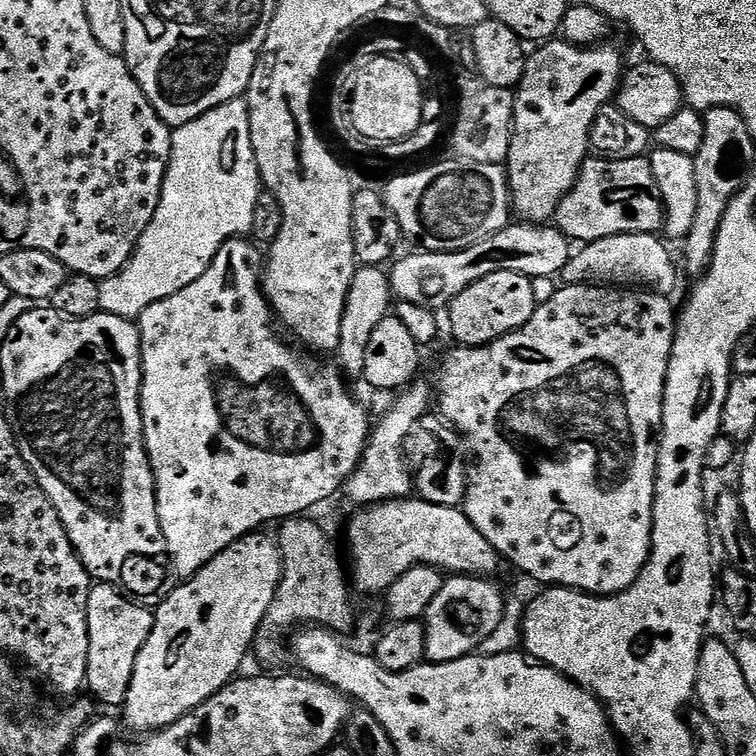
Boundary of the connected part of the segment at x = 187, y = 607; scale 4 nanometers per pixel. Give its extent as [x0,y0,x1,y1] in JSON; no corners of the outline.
[122,534,282,734]

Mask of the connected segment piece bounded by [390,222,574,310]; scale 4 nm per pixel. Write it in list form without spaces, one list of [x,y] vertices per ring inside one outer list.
[[[512,222],[501,232],[495,232],[490,238],[466,250],[457,252],[416,250],[413,256],[401,255],[390,268],[392,295],[397,301],[414,302],[414,306],[444,310],[452,303],[453,298],[462,294],[466,286],[470,286],[470,282],[478,282],[478,278],[486,278],[486,274],[494,274],[498,270],[514,270],[518,274],[533,278],[559,277],[573,252],[574,248],[568,237],[555,226]]]

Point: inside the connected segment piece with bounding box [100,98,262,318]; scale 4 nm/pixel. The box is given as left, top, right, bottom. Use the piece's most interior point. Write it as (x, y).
(212, 185)

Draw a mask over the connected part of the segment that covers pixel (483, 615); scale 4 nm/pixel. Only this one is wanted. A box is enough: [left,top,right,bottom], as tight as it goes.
[422,574,506,664]

